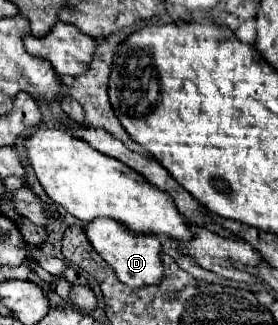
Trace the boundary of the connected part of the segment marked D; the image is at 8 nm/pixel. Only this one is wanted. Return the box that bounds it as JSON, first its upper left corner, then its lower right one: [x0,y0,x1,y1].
[85,219,163,289]

